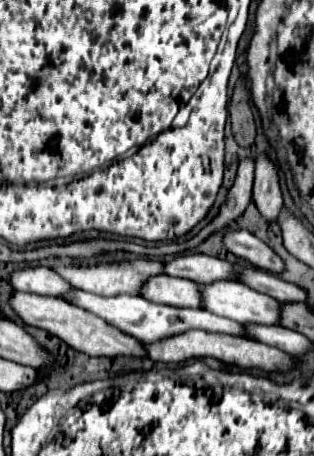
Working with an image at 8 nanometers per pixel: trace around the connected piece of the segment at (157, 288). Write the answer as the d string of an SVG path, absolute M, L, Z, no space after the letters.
M165 274L151 278L143 286L141 296L157 304L173 304L181 308L203 308L201 286L197 282L191 282L185 278L173 278Z

